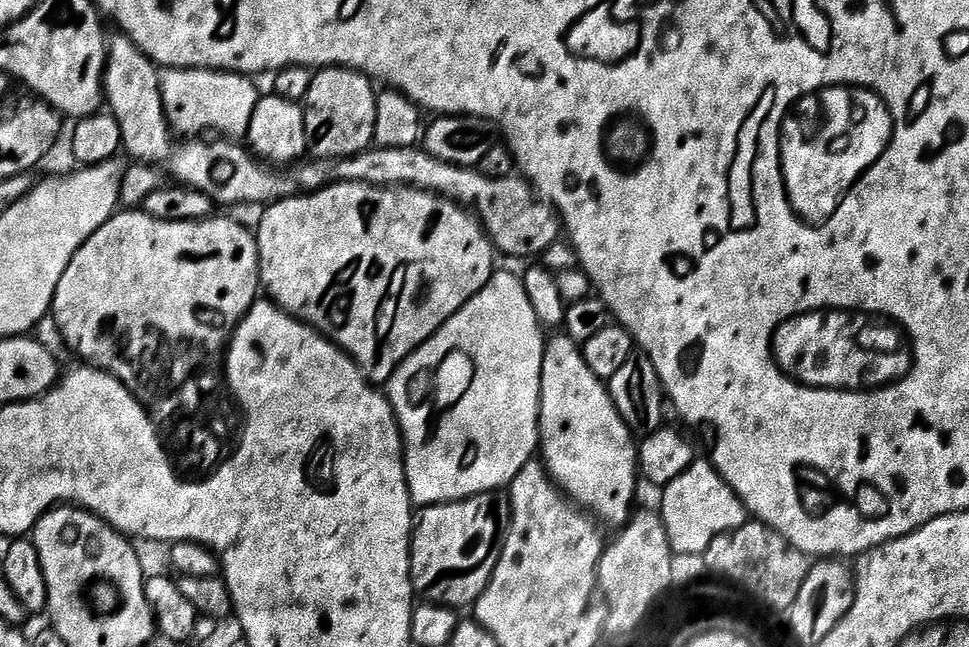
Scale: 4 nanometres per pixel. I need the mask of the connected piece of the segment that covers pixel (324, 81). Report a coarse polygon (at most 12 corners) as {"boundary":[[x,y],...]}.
{"boundary":[[322,68],[302,101],[309,153],[345,160],[374,144],[377,89]]}

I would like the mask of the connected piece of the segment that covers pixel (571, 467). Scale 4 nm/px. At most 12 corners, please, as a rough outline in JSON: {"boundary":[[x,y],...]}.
{"boundary":[[567,334],[544,345],[539,455],[605,525],[632,519],[638,440]]}

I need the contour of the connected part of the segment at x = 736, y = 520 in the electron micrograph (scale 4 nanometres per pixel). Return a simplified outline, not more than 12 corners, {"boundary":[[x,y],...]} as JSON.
{"boundary":[[707,458],[663,485],[658,511],[675,554],[702,554],[749,523]]}

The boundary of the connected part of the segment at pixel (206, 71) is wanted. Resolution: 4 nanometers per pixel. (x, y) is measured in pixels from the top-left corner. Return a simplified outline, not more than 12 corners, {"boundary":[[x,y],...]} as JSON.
{"boundary":[[213,68],[159,73],[175,135],[247,137],[257,81]]}

